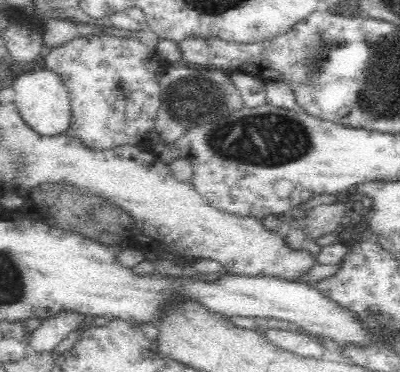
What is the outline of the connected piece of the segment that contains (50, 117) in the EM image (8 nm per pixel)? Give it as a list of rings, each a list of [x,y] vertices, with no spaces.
[[[44,65],[39,68],[24,68],[24,72],[16,71],[11,87],[15,92],[14,105],[21,113],[21,117],[36,132],[44,136],[58,132],[69,131],[68,122],[70,122],[70,103],[66,87],[62,84],[61,76],[58,76],[54,69]]]

